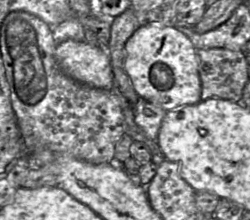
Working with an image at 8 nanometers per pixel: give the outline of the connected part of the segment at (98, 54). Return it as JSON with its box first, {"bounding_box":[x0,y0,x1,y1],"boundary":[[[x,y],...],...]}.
{"bounding_box":[55,40,112,90],"boundary":[[[66,40],[55,48],[59,68],[69,77],[94,88],[111,90],[112,67],[109,57],[87,42]]]}

